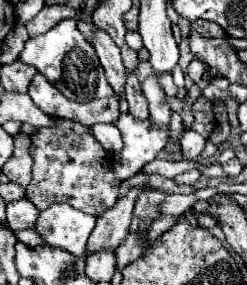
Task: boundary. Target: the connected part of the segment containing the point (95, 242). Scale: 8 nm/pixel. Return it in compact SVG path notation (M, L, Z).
M143 187L131 189L109 211L105 211L103 215L97 217L97 225L87 241L87 255L101 251L101 249L115 251L123 243L123 239L127 239L133 205L135 205L135 199L141 193L141 189Z

